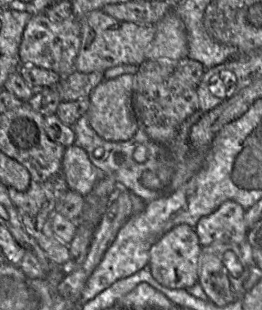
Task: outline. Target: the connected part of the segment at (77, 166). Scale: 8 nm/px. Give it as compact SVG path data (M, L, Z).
M77 145L65 149L62 169L68 189L78 192L83 197L86 197L92 191L101 173L91 163L87 152Z

